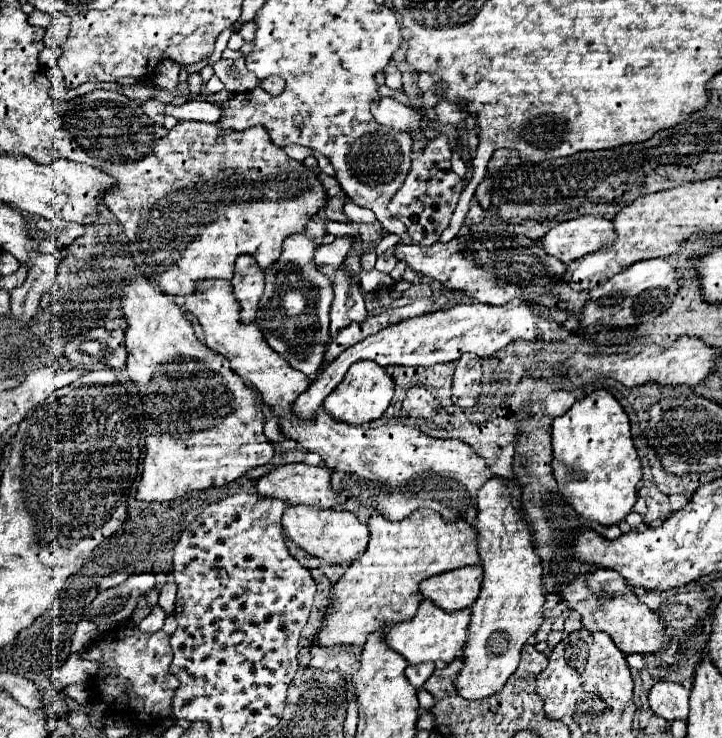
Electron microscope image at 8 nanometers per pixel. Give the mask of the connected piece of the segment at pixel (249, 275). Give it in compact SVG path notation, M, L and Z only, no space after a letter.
M250 255L238 257L232 285L234 285L234 297L238 299L242 307L240 311L242 323L252 323L256 317L258 301L262 297L262 289L264 289L264 271L260 269L254 257Z

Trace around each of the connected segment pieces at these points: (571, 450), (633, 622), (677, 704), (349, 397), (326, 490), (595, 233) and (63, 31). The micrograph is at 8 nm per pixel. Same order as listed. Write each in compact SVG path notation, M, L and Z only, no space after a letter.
M596 389L590 395L578 399L570 411L556 417L552 421L552 449L552 471L558 481L558 489L580 517L598 521L602 525L614 525L626 519L636 503L636 485L642 479L642 465L632 441L630 419L610 391Z
M596 569L588 575L572 579L568 585L556 587L554 593L560 595L570 609L580 613L582 625L588 631L608 633L622 653L656 653L670 643L670 637L666 635L666 627L660 623L658 613L650 611L644 603L638 601L620 573L614 573L610 569Z
M658 681L652 685L648 701L654 715L664 717L668 721L688 719L688 695L690 691L680 683Z
M360 361L350 367L350 373L346 373L342 385L338 385L334 389L334 393L330 393L330 397L326 397L324 407L338 421L344 421L350 425L364 425L374 419L380 419L384 415L384 411L388 409L388 405L392 401L392 395L394 395L394 381L386 373L386 369L380 365L374 365L370 361Z
M292 463L292 465L282 465L276 467L272 473L264 475L258 483L256 483L256 491L262 493L264 497L274 497L274 499L282 499L286 505L310 505L310 507L334 507L336 501L336 493L330 485L330 475L334 471L328 467L310 467L306 463Z
M576 217L564 221L548 231L542 239L546 253L558 257L562 263L572 263L588 253L612 245L616 239L614 223L606 217Z
M58 15L52 19L50 27L46 29L46 45L48 47L62 47L66 43L70 31L70 17L68 15Z

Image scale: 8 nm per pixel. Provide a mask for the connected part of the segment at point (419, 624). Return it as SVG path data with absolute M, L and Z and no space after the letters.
M424 599L418 607L418 613L410 621L392 625L388 629L386 643L394 651L398 651L408 663L426 663L426 661L438 661L438 659L452 663L462 651L462 647L466 645L466 631L470 625L470 617L472 617L470 609L448 613L438 605L434 605L432 601Z

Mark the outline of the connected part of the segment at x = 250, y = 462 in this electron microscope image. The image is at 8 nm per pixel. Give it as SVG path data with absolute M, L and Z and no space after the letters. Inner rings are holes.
M134 277L128 285L120 283L120 287L124 291L124 297L120 299L122 311L128 321L126 371L132 383L138 387L142 401L150 401L154 411L144 421L146 459L136 497L140 501L172 501L192 491L222 487L240 479L246 471L266 465L274 455L274 445L264 435L266 419L262 413L262 395L252 389L250 383L244 383L230 369L230 363L224 357L210 353L210 349L196 339L194 329L184 317L182 309L154 283L144 277ZM180 353L188 353L188 363L182 361Z

